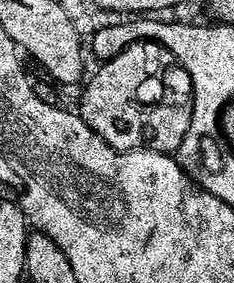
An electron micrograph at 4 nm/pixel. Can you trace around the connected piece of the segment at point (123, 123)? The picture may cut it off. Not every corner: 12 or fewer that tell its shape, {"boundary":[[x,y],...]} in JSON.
{"boundary":[[144,41],[104,63],[80,119],[120,153],[178,153],[192,123],[142,89],[172,58]]}

